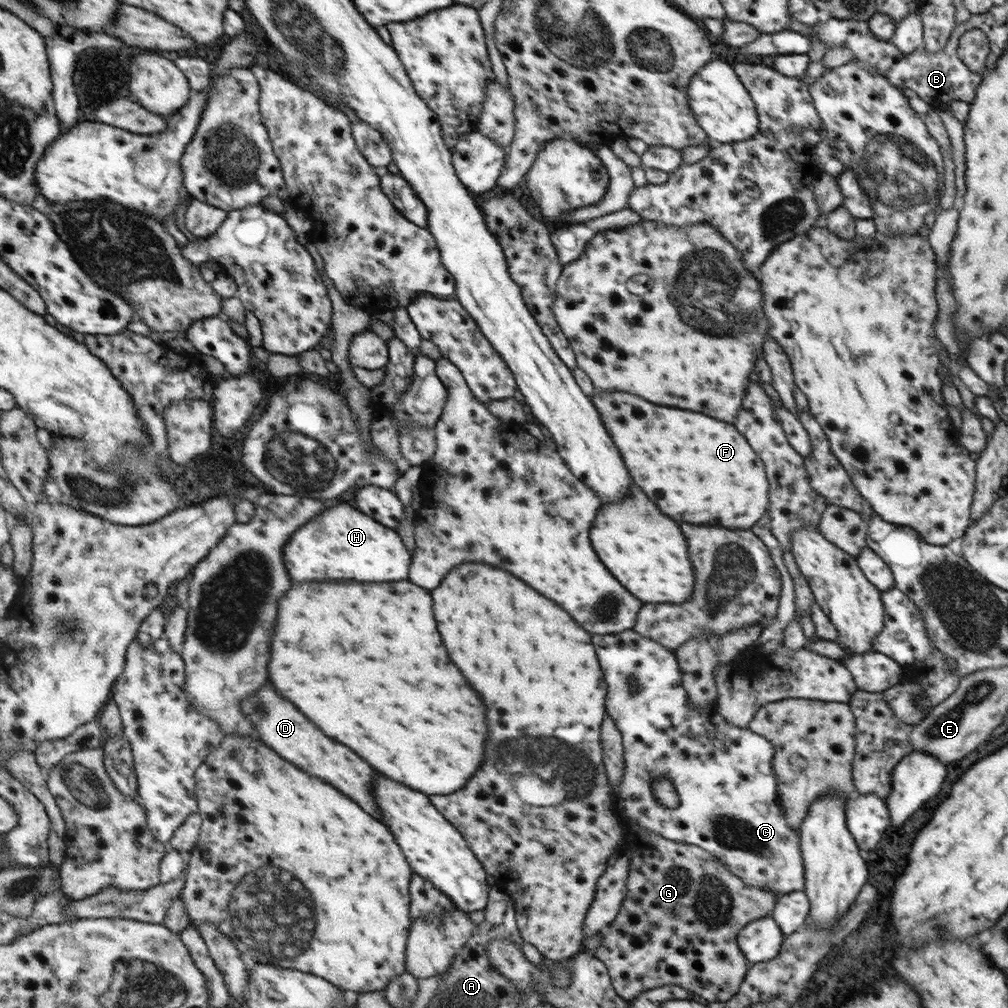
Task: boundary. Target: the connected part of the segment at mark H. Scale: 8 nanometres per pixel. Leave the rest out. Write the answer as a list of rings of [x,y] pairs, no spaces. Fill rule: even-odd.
[[[344,503],[325,510],[320,520],[312,520],[310,524],[306,524],[286,548],[286,562],[294,580],[394,582],[409,578],[408,566],[412,564],[412,556],[404,548],[395,529],[378,524],[376,520]]]

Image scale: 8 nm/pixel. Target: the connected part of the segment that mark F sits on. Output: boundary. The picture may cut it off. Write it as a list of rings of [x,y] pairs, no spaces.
[[[596,389],[593,401],[600,409],[601,420],[612,434],[612,440],[616,442],[625,464],[630,464],[634,482],[646,490],[646,496],[650,496],[650,500],[654,500],[672,520],[712,524],[727,529],[749,529],[760,522],[768,508],[765,464],[762,464],[760,454],[750,448],[746,438],[736,432],[732,424],[698,412],[656,406],[632,392],[621,390],[602,392]]]

